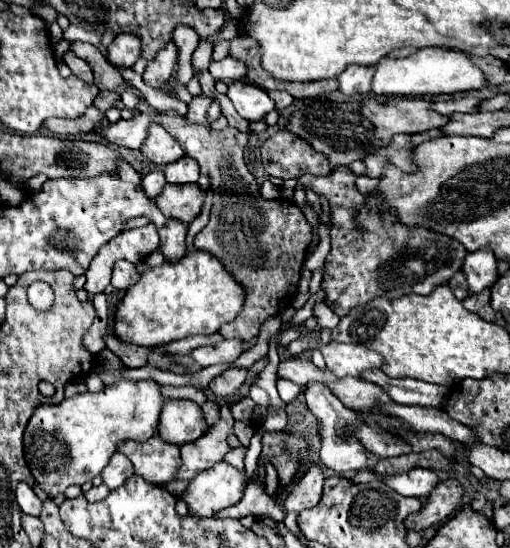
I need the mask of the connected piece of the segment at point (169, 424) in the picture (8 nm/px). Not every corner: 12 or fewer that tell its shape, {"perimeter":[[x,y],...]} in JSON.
{"perimeter":[[171,400],[159,420],[159,436],[177,446],[207,432],[201,406]]}

